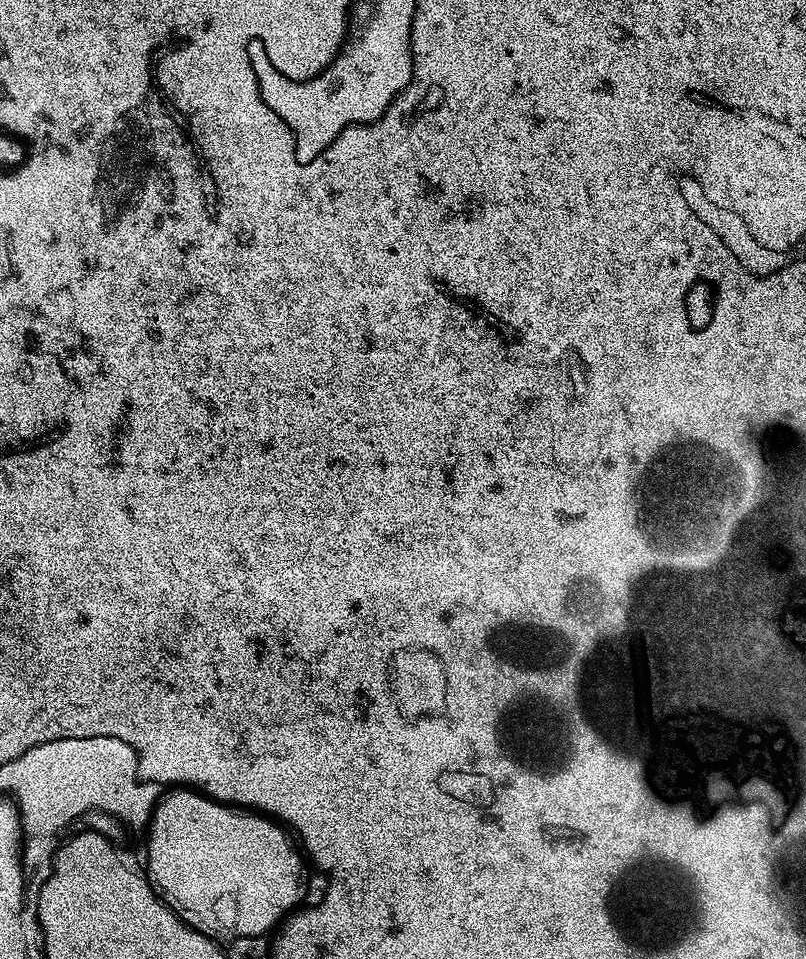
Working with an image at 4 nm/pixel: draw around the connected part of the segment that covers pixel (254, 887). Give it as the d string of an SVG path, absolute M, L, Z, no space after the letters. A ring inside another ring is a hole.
M195 790L169 791L153 808L146 829L148 882L183 924L189 924L211 940L229 942L243 936L264 936L271 933L300 900L301 853L298 848L296 853L287 835L279 823L263 815L222 804Z

